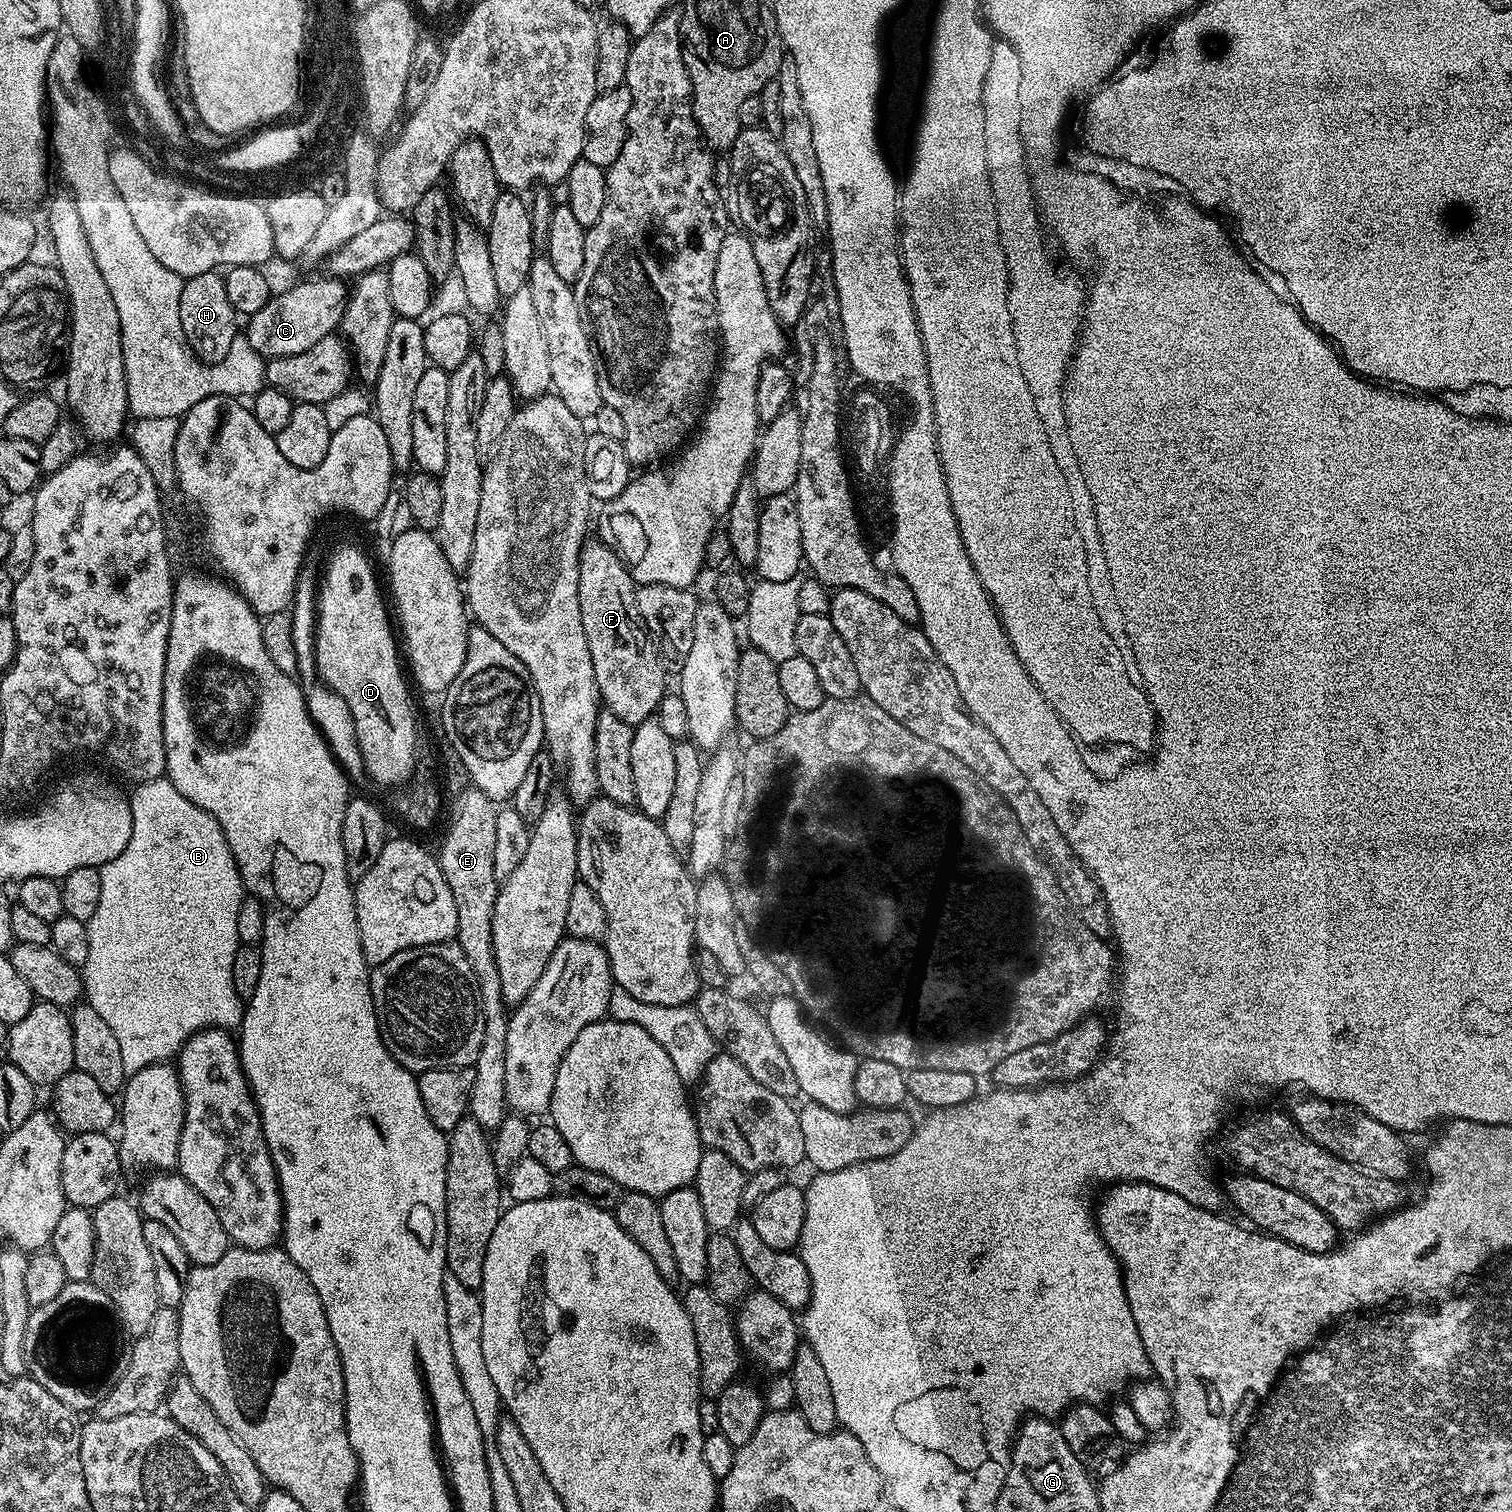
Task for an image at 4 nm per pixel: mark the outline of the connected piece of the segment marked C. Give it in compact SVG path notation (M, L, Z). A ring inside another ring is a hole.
M323 279L304 280L285 292L277 291L262 310L247 317L248 344L255 355L268 358L302 354L302 350L310 350L314 342L322 342L322 338L333 335L339 329L350 288L343 279Z

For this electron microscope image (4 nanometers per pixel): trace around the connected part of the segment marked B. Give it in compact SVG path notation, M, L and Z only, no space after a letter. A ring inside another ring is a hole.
M166 778L145 780L137 783L130 792L132 805L132 829L130 842L126 842L126 850L118 854L110 862L106 862L100 869L102 878L102 895L98 907L94 910L94 918L86 923L90 938L90 954L86 958L82 969L82 992L86 1003L98 1010L102 1017L114 1030L114 1038L118 1038L118 1046L122 1053L122 1070L131 1074L138 1070L146 1070L151 1064L162 1064L171 1061L179 1053L181 1046L187 1042L195 1032L203 1028L222 1028L225 1030L239 1029L244 1021L245 1001L240 999L238 990L234 990L234 954L240 949L238 936L238 910L246 897L246 889L240 871L236 865L234 854L222 834L222 826L202 806L194 806L186 794L178 794L178 786L174 786Z

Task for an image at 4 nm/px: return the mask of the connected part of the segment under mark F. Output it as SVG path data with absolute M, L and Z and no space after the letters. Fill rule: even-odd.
M599 538L585 539L578 558L578 606L582 610L582 630L586 630L590 662L594 662L594 678L600 691L600 702L610 714L614 714L614 718L622 718L622 722L633 726L653 719L666 691L664 668L660 665L661 653L644 629L638 614L637 587L636 581L630 578L626 566L609 544L604 544Z

